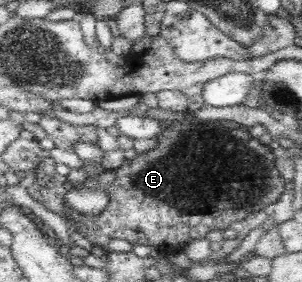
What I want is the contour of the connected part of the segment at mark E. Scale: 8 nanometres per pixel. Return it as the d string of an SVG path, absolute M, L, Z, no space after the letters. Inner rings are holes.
M223 120L212 123L198 123L186 125L190 121L174 121L165 123L157 138L155 147L147 152L138 154L134 159L126 159L124 163L113 170L105 170L92 177L87 177L79 184L67 184L69 188L84 189L84 187L97 186L108 193L110 201L102 213L92 216L78 214L69 209L64 202L62 185L44 183L44 165L38 163L35 171L34 183L27 189L28 193L38 200L48 210L59 215L61 209L68 211L69 217L77 227L77 231L93 246L108 248L114 239L125 240L128 245L150 245L166 255L181 252L184 247L196 239L206 238L213 229L226 229L229 225L240 223L248 213L256 213L267 209L276 203L284 191L285 180L276 169L275 155L272 147L262 144L255 139L248 129L234 122ZM202 161L212 161L206 169L202 169Z

